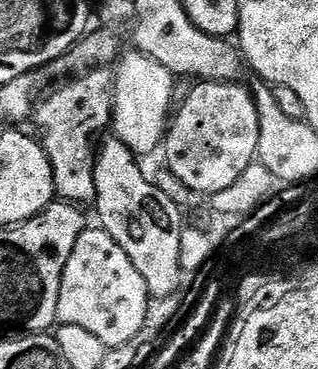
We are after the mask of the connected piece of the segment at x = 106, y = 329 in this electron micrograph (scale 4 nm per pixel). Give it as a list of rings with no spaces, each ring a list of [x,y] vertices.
[[[85,229],[81,237],[77,237],[77,245],[73,245],[73,253],[61,277],[61,289],[57,301],[58,322],[93,333],[108,349],[120,347],[125,345],[125,341],[133,341],[133,337],[141,333],[141,329],[149,321],[147,306],[150,303],[153,303],[153,296],[145,285],[145,277],[137,273],[137,265],[133,265],[129,253],[125,253],[125,249],[121,249],[121,245],[117,245],[117,241],[113,241],[113,237],[109,237],[107,231]]]

